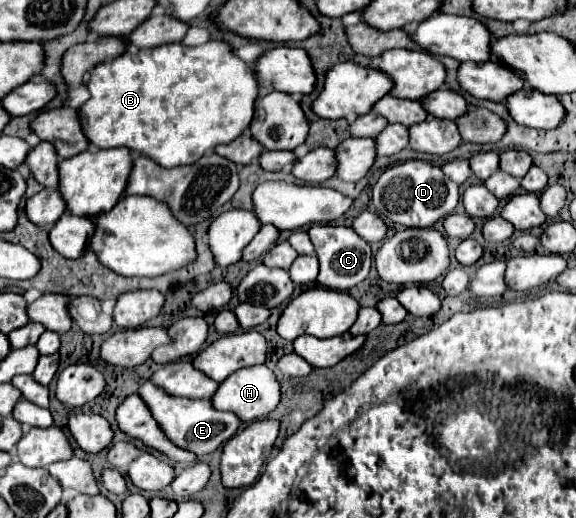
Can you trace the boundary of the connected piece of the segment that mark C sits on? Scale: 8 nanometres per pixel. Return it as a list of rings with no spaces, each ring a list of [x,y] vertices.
[[[313,224],[309,228],[309,236],[315,244],[315,252],[321,264],[317,282],[325,288],[331,290],[341,290],[347,292],[349,288],[353,288],[355,284],[363,282],[369,276],[371,270],[371,244],[365,242],[363,238],[359,238],[357,232],[353,232],[353,228],[347,226],[333,226],[333,224]]]

